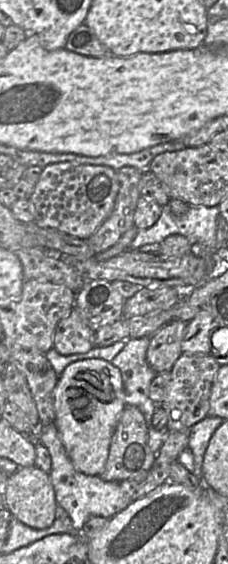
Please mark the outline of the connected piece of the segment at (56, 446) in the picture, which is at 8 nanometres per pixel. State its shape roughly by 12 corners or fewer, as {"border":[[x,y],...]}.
{"border":[[55,423],[38,436],[56,501],[81,532],[132,502],[119,482],[75,469]]}

